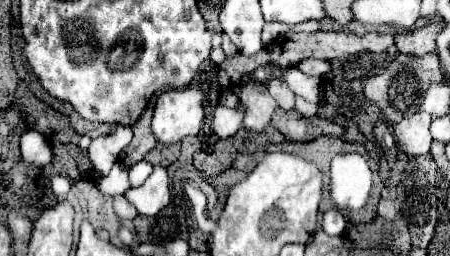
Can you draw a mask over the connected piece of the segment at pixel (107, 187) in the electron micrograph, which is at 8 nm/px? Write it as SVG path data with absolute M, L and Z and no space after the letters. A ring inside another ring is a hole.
M115 162L109 176L103 178L97 188L103 196L117 196L117 194L125 194L131 184L129 184L129 168L123 164L123 162Z

